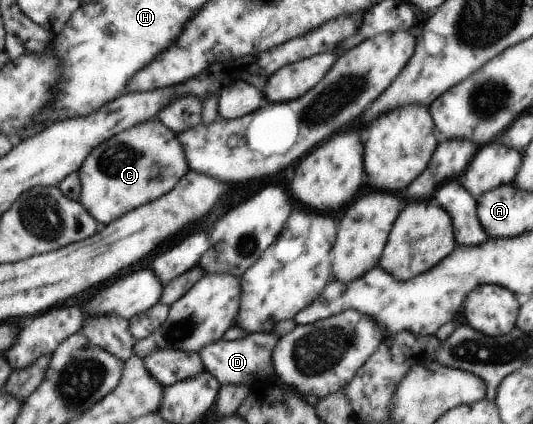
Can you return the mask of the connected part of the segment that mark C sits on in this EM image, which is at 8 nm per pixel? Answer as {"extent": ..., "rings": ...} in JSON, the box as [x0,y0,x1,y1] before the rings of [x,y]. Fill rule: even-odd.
{"extent":[80,119,188,226],"rings":[[[153,119],[108,139],[96,147],[80,169],[84,208],[105,226],[116,222],[130,211],[159,199],[188,172],[182,147],[176,134]],[[152,169],[159,169],[158,180],[152,179]]]}

